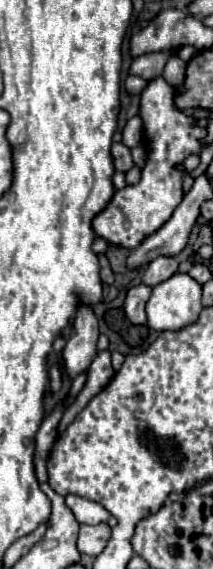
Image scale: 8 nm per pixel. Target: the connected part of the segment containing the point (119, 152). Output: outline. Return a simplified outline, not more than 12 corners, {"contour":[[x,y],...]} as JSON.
{"contour":[[113,144],[115,170],[127,172],[133,166],[131,150]]}

